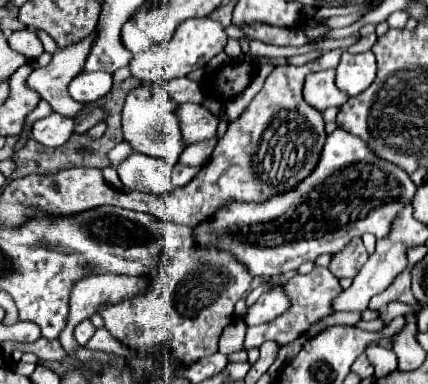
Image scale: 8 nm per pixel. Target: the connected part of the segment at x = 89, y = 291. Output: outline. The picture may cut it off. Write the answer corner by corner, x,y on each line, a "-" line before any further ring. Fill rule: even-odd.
102,274
102,276
90,276
86,280
80,280
78,284
74,284
74,294
70,296
70,324
66,326
66,332
62,332
62,336
58,338
62,348
66,350
66,354
74,360
78,360
76,356
76,348
80,348
76,342
74,342
74,336
72,336
72,330
78,322
82,322
84,318
90,318
92,314
96,314
102,306
106,304
118,304
118,302
124,302
126,298
134,298
134,296
140,296
146,288
148,288
148,280
146,278
132,278
132,276
110,276
110,274

